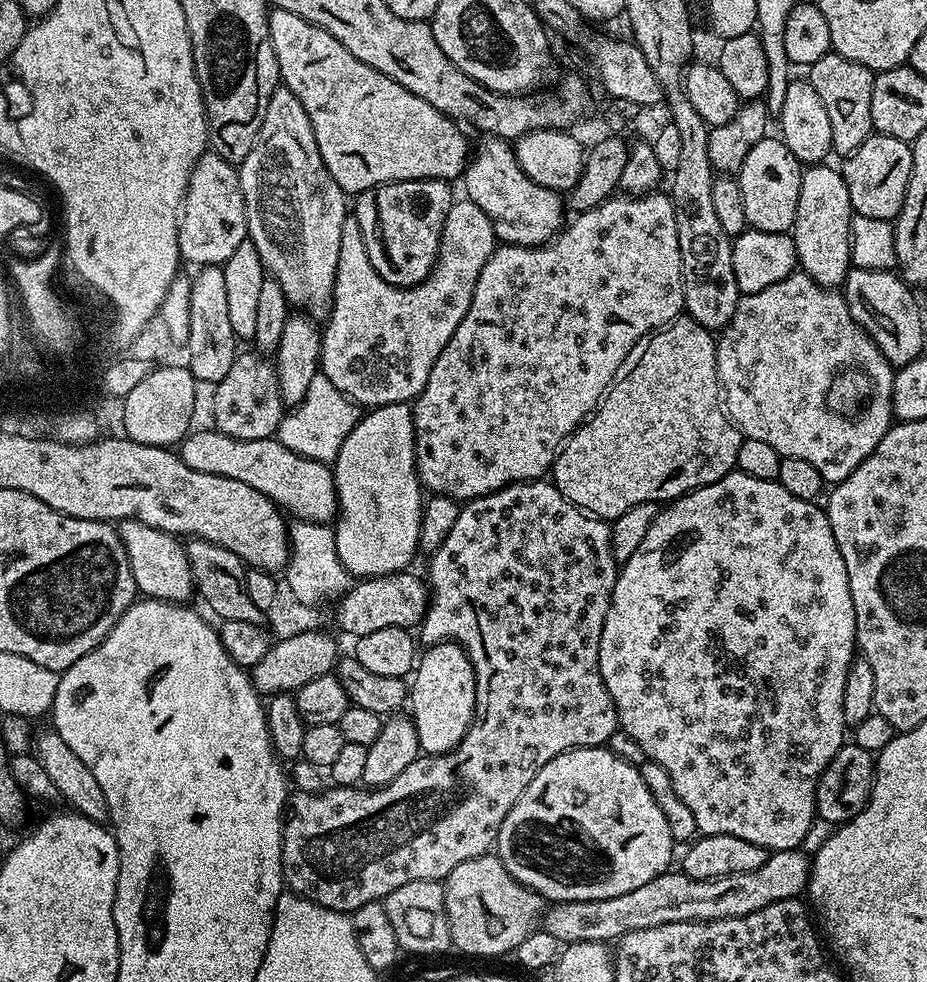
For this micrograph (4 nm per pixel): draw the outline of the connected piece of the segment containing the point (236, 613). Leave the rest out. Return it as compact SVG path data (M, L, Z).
M195 538L187 541L188 561L192 571L192 583L198 596L208 603L208 608L221 621L250 622L263 625L266 612L254 606L254 601L247 593L247 574L249 569L244 560L234 554L234 550L226 550L226 546L218 546L209 540Z

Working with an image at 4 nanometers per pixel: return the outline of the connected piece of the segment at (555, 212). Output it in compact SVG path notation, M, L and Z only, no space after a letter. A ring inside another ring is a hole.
M487 134L479 137L481 140L474 144L474 151L471 153L468 166L462 173L464 180L463 195L470 202L474 202L485 211L486 216L496 230L497 241L506 244L521 244L527 248L538 248L553 240L560 235L565 227L564 208L566 212L566 200L563 195L546 186L538 186L526 176L516 161L516 153L513 145L509 141L502 139L501 136L490 136Z

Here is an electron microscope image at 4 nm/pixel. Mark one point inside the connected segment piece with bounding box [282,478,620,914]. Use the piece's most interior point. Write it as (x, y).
(522, 583)

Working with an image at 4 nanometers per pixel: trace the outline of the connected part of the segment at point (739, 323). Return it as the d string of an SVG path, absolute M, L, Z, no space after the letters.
M802 270L791 272L782 282L774 282L774 286L766 286L766 290L749 292L741 295L734 318L719 333L716 342L716 369L720 375L722 389L722 404L731 421L740 429L741 433L749 440L766 442L778 450L780 457L803 458L810 462L818 474L822 474L825 485L835 486L841 484L858 465L862 463L871 452L882 442L888 429L894 423L892 415L892 387L896 377L892 363L884 357L882 350L868 336L868 331L850 314L847 302L837 289L823 288L814 278L810 278Z

